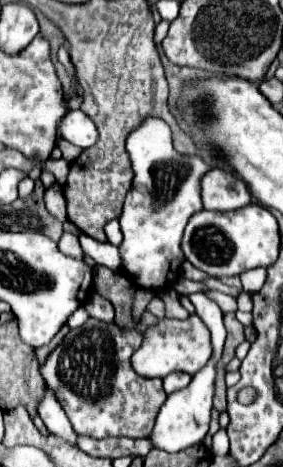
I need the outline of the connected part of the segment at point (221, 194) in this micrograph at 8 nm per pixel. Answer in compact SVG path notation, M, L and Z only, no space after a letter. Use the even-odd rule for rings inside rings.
M211 168L201 180L201 200L205 210L237 210L251 202L251 194L241 178L223 168Z

